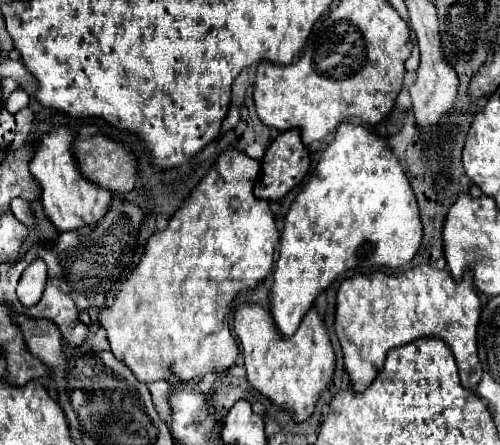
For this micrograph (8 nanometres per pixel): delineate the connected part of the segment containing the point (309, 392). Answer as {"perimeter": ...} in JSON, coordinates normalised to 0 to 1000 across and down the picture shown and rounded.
{"perimeter":[[[480,681],[468,703],[468,744],[480,762],[488,789],[488,825],[496,856],[532,888],[560,919],[584,924],[592,933],[588,946],[616,946],[636,888],[664,852],[668,838],[668,780],[648,726],[648,712],[624,690],[608,717],[600,739],[584,757],[568,757],[544,717],[544,703],[516,681]]]}

